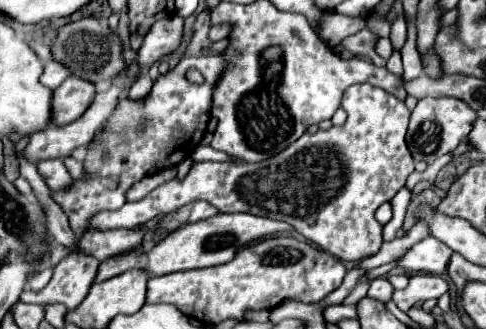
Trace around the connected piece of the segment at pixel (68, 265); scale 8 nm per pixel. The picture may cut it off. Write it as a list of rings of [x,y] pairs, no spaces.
[[[67,256],[55,266],[53,278],[43,290],[25,290],[19,300],[41,306],[65,304],[67,310],[73,310],[85,300],[87,290],[97,274],[97,266],[99,262],[91,256]]]

